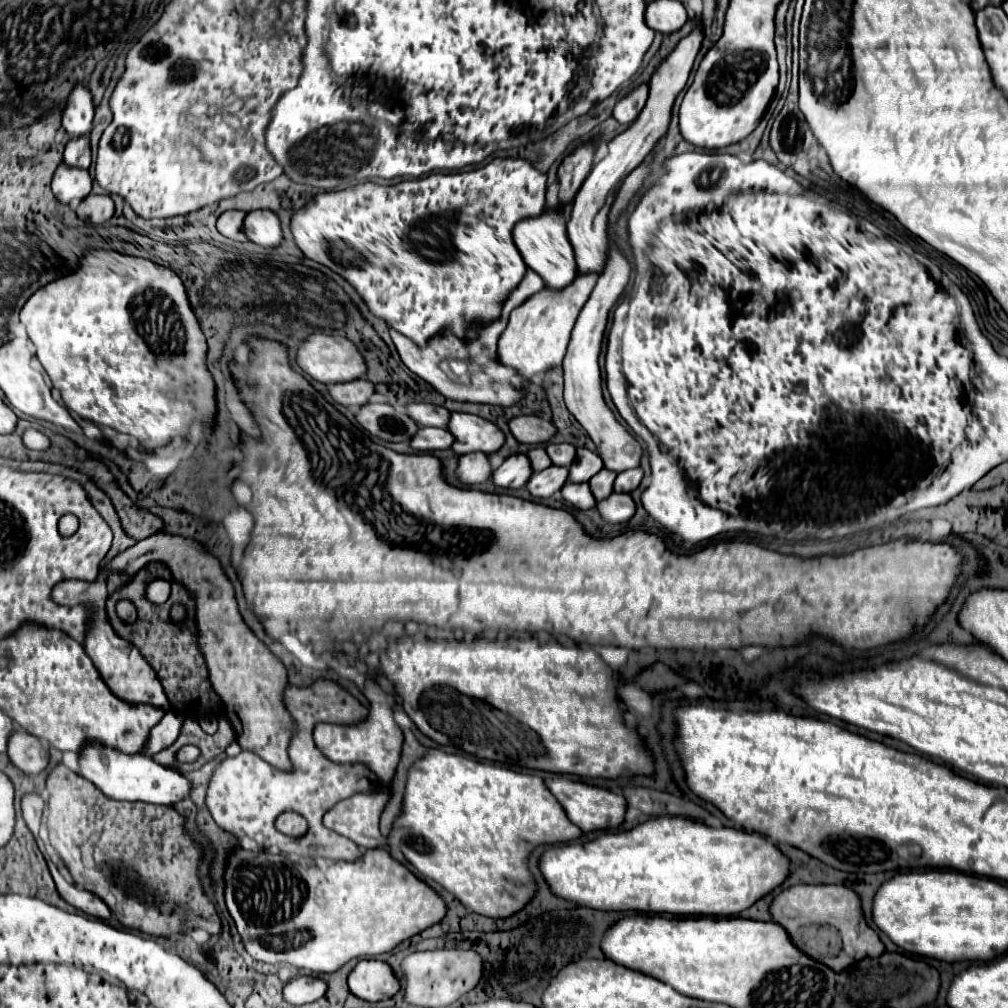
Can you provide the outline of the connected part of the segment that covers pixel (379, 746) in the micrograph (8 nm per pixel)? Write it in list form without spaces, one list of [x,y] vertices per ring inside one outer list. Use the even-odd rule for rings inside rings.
[[[374,680],[366,682],[366,698],[369,702],[369,713],[359,723],[353,725],[336,725],[318,723],[314,728],[314,742],[318,750],[336,764],[364,764],[370,772],[378,776],[380,782],[390,782],[400,760],[402,732],[392,718],[392,696],[384,694]]]

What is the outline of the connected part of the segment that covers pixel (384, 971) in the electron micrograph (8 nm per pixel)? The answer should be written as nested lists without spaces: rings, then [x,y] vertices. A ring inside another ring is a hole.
[[[360,960],[348,974],[348,988],[366,1002],[378,1002],[398,992],[398,980],[386,962]]]

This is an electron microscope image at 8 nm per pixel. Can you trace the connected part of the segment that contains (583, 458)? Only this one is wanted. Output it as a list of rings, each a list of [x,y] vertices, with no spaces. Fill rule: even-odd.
[[[578,448],[576,450],[576,460],[570,466],[570,482],[588,482],[596,472],[600,472],[604,468],[602,460],[598,454],[586,450],[586,448]]]

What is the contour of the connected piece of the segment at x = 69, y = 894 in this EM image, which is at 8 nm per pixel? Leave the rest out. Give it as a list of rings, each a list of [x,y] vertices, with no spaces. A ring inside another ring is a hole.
[[[50,868],[50,872],[52,872],[52,878],[54,878],[54,882],[56,882],[56,888],[58,888],[60,896],[62,896],[70,906],[74,906],[74,908],[78,908],[78,910],[82,910],[82,912],[86,912],[88,916],[94,916],[94,918],[102,918],[102,920],[108,920],[108,918],[110,918],[110,908],[108,908],[96,894],[86,892],[86,890],[82,890],[82,888],[78,888],[78,886],[66,882],[66,880],[60,876],[58,868]]]

